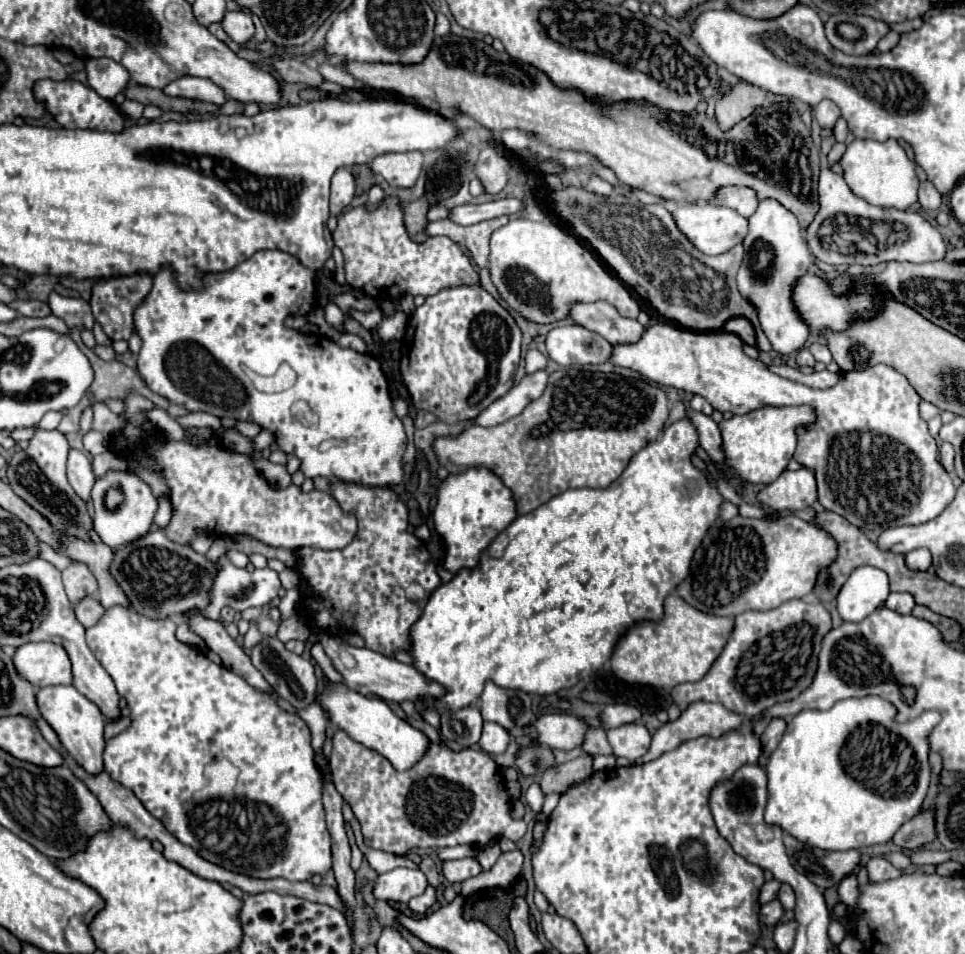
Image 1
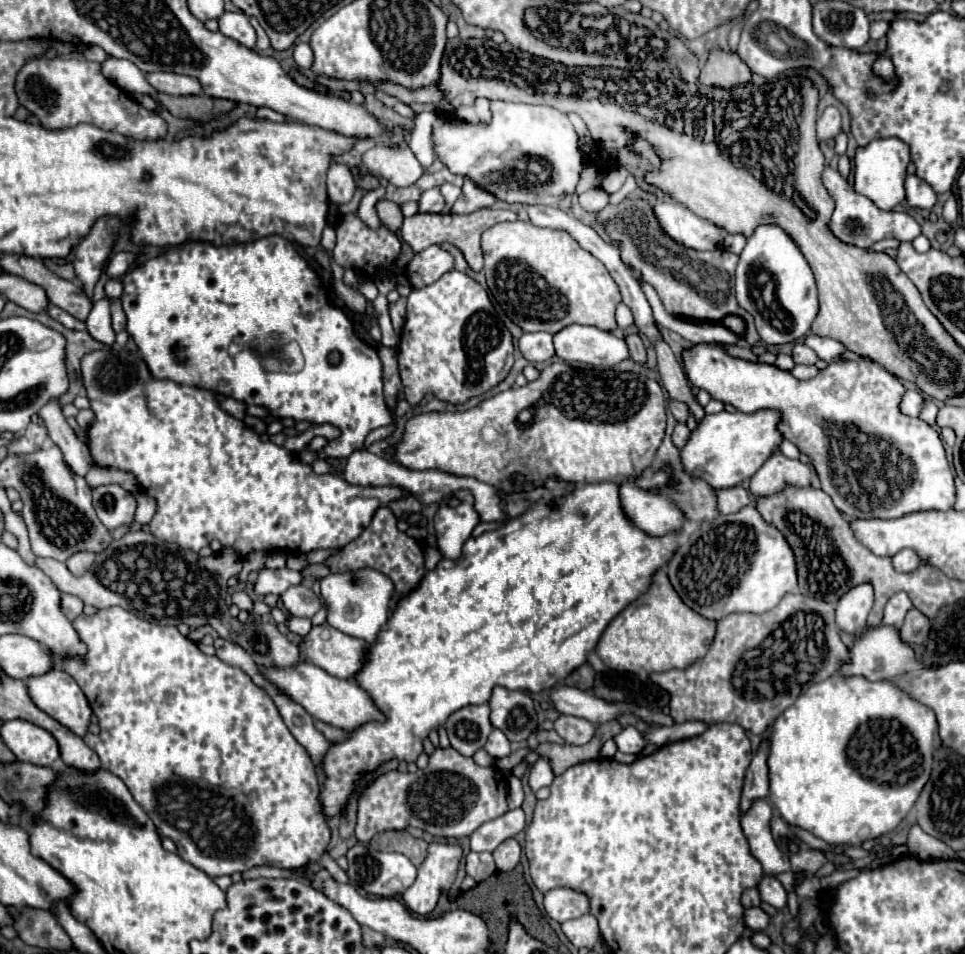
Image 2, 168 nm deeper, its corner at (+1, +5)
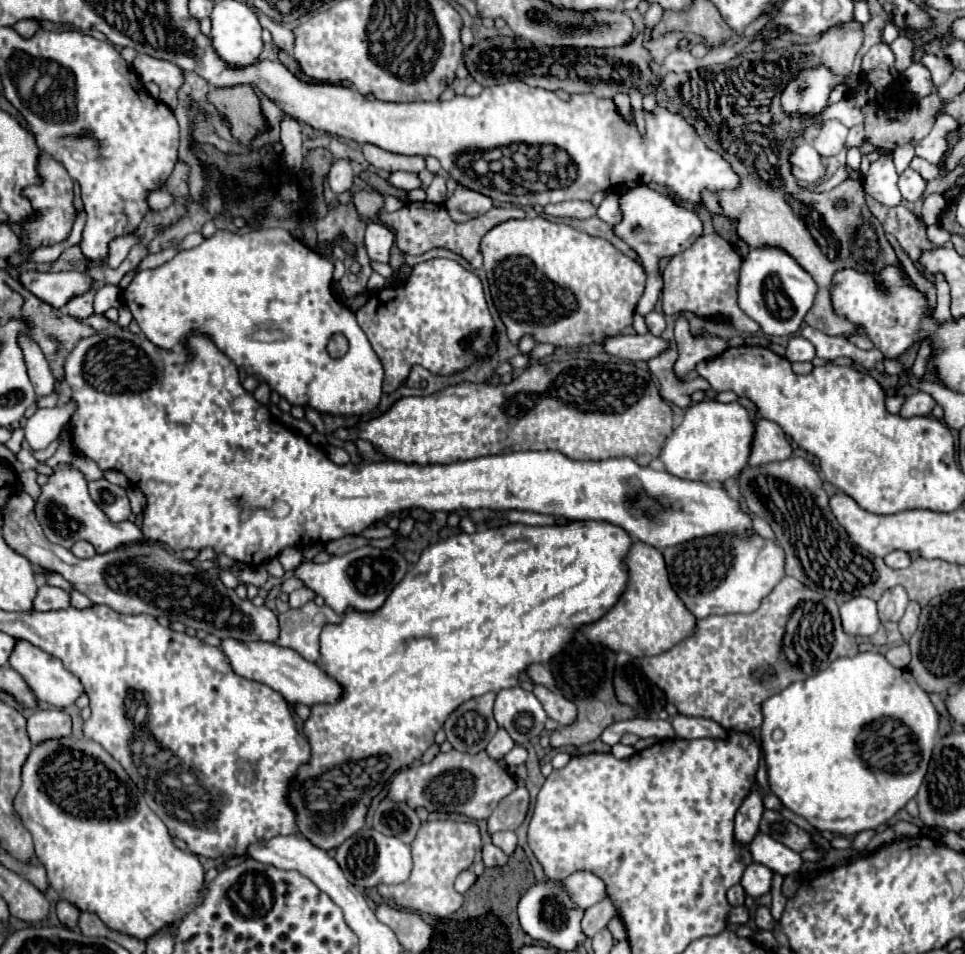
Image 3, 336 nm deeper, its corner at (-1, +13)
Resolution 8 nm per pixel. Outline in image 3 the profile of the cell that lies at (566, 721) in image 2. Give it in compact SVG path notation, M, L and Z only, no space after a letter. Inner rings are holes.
M536 685L534 693L538 701L544 705L544 711L548 713L548 717L554 719L556 723L570 725L572 721L576 721L576 705L572 705L572 701L568 701L564 695L554 693L542 685Z

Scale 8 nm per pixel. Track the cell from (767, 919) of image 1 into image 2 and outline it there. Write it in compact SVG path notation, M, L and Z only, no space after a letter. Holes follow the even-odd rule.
M750 907L744 911L744 925L752 931L764 931L768 927L768 915L760 907Z

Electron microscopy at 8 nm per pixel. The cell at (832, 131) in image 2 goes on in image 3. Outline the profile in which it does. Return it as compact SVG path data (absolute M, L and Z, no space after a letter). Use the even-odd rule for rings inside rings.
M828 119L820 131L820 135L814 139L814 147L820 155L836 155L846 141L848 127L844 127L838 119Z

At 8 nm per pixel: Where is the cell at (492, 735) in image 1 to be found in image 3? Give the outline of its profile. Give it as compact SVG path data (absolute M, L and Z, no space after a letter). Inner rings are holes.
M498 729L496 735L492 737L492 741L488 743L486 753L488 753L492 759L502 759L502 757L512 749L512 747L514 747L512 737L510 737L504 729Z

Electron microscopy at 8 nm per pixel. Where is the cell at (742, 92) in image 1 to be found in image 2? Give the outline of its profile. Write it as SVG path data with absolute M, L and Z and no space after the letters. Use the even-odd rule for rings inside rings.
M712 47L708 51L706 65L700 73L702 85L748 85L752 79L752 73L748 65L738 57L738 53L722 51L720 47Z

